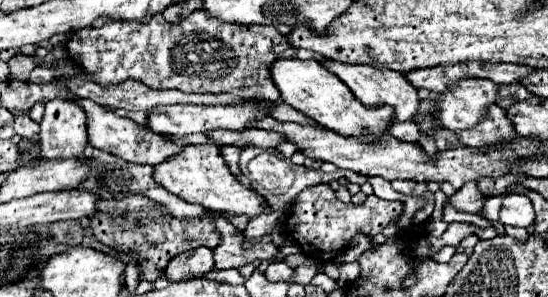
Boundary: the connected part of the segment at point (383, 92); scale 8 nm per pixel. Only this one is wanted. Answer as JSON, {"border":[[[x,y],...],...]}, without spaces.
{"border":[[[323,60],[321,64],[329,72],[333,72],[341,82],[345,82],[351,88],[351,92],[357,96],[357,100],[361,100],[365,106],[379,106],[379,104],[393,106],[395,122],[405,122],[417,114],[417,108],[419,108],[417,90],[405,80],[405,76],[401,72],[379,70],[379,68],[371,68],[371,66],[363,66],[363,64],[343,64],[343,62],[335,62],[335,60]]]}

